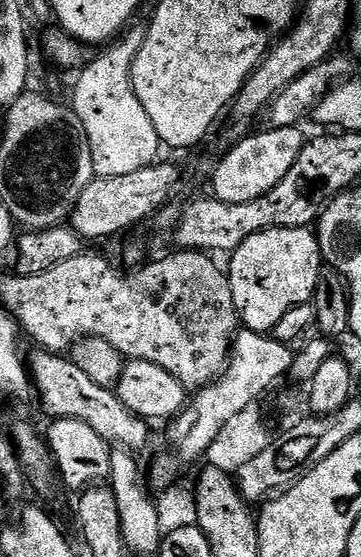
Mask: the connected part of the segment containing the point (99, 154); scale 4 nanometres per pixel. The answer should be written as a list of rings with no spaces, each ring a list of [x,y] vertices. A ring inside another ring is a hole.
[[[146,26],[134,27],[124,30],[121,37],[100,50],[103,52],[78,72],[79,80],[75,83],[73,110],[89,137],[93,169],[98,177],[137,173],[137,169],[145,169],[160,158],[159,134],[131,84],[131,66],[147,36]]]

